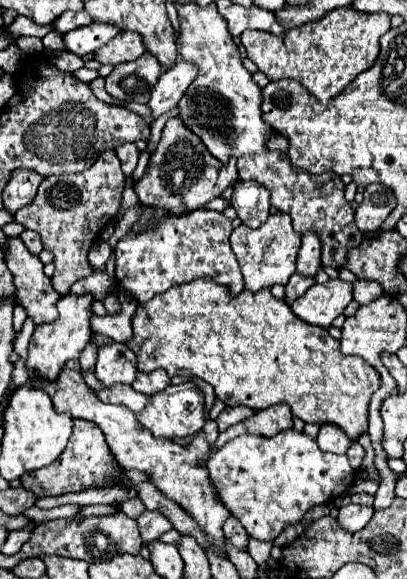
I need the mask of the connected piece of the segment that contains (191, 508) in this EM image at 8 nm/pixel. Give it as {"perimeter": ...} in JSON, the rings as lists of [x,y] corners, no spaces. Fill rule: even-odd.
{"perimeter":[[[64,367],[64,371],[60,371],[60,379],[56,379],[56,383],[34,383],[38,389],[44,389],[52,403],[54,409],[58,413],[70,413],[76,419],[88,419],[94,421],[102,433],[106,435],[108,447],[112,449],[112,453],[116,455],[118,463],[122,469],[138,469],[144,473],[150,473],[150,481],[172,501],[176,501],[178,505],[184,507],[184,511],[188,511],[196,523],[206,531],[206,535],[214,541],[214,545],[210,547],[212,553],[218,555],[218,551],[222,555],[226,555],[224,549],[224,531],[222,525],[226,521],[226,517],[230,515],[226,511],[226,507],[216,499],[216,489],[210,483],[210,475],[208,469],[202,469],[198,465],[198,459],[202,459],[210,445],[204,437],[202,431],[196,433],[194,441],[190,443],[188,449],[176,445],[172,439],[156,439],[150,431],[140,429],[136,423],[136,415],[132,415],[132,411],[128,411],[128,407],[120,407],[120,405],[106,405],[102,403],[82,381],[82,375],[78,371],[72,371],[68,367]]]}

